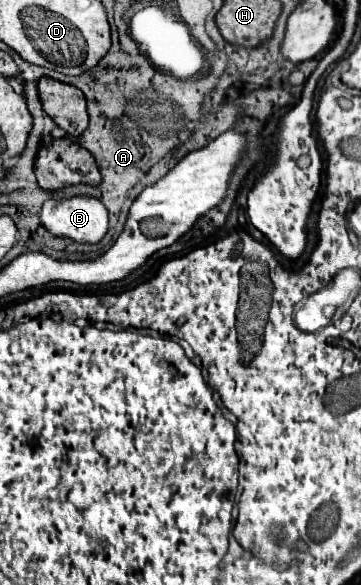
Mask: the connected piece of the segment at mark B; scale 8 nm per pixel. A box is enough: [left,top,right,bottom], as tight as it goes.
[40,198,108,244]

